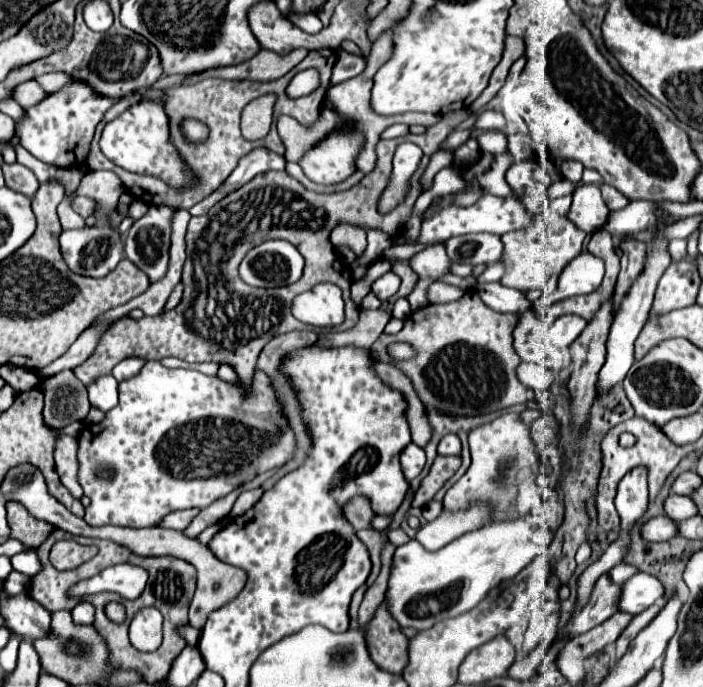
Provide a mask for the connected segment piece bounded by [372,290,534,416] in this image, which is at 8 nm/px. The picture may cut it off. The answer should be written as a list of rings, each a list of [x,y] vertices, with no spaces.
[[[476,290],[452,304],[428,304],[404,320],[404,328],[394,334],[382,334],[372,352],[380,362],[392,362],[388,346],[406,342],[416,350],[416,356],[402,360],[398,366],[412,378],[414,388],[426,408],[438,408],[456,416],[474,416],[496,412],[514,404],[534,400],[534,390],[526,388],[516,378],[518,354],[512,348],[512,330],[518,324],[518,314],[502,314],[488,308]]]

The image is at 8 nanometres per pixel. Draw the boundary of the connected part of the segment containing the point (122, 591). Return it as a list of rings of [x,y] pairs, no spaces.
[[[118,564],[102,570],[94,578],[78,582],[78,586],[70,586],[68,594],[74,598],[82,598],[96,592],[116,592],[126,600],[136,600],[142,594],[146,580],[148,572],[144,568],[132,564]]]

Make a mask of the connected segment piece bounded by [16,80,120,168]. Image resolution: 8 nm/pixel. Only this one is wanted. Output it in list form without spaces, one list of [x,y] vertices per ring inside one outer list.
[[[72,80],[60,90],[48,94],[36,106],[24,108],[24,118],[16,122],[16,136],[22,146],[42,162],[58,168],[80,168],[90,154],[90,144],[98,122],[118,100],[120,98],[98,94],[84,80]]]

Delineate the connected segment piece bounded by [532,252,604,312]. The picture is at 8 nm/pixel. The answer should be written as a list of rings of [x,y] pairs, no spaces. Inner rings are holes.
[[[582,252],[560,274],[556,292],[541,296],[533,302],[532,309],[544,312],[560,300],[580,296],[580,294],[590,294],[598,290],[602,278],[604,278],[604,262],[592,256],[590,252]]]

